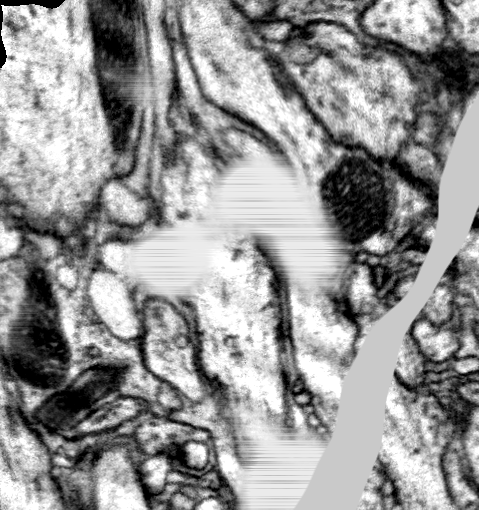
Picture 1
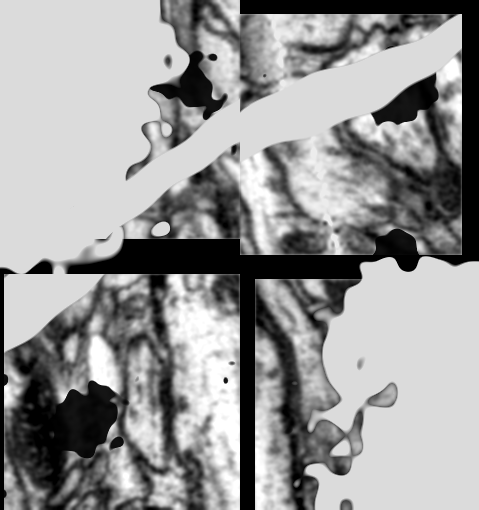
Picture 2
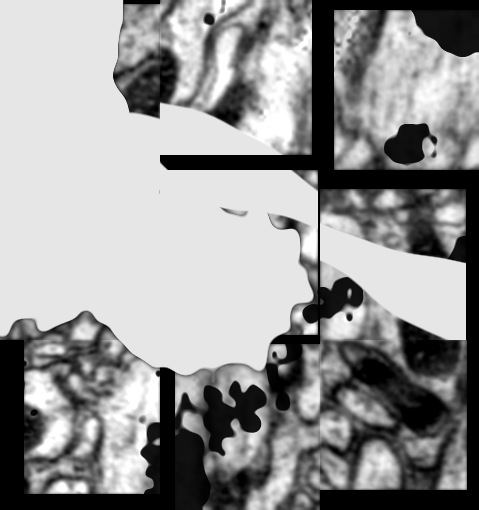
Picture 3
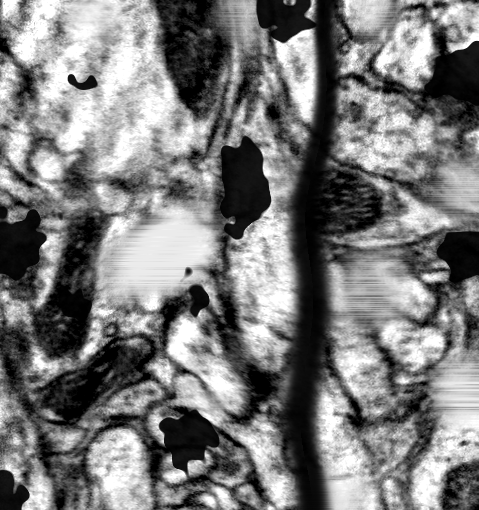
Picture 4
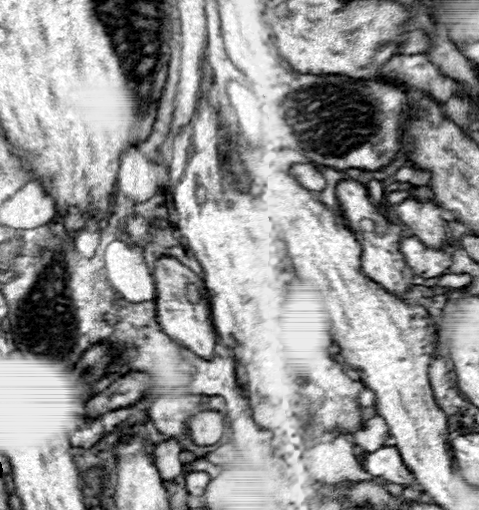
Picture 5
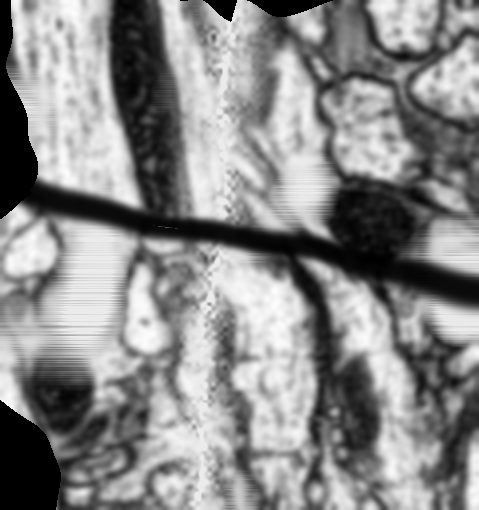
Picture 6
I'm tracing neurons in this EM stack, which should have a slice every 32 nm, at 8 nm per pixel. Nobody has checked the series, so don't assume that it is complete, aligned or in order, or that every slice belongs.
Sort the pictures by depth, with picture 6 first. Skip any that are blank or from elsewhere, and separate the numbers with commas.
6, 2, 5, 1, 3, 4

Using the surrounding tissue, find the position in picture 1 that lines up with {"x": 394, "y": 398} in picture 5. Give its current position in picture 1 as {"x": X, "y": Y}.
{"x": 411, "y": 490}

